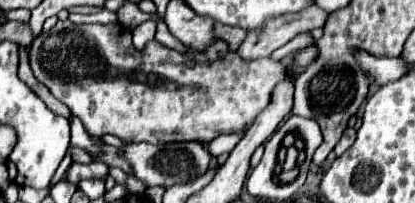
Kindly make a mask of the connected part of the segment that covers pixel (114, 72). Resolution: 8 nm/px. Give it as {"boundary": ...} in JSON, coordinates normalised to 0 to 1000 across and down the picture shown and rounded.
{"boundary":[[[169,94],[140,103],[120,163],[101,163],[72,232],[72,330],[96,409],[145,488],[169,547],[193,576],[222,675],[270,655],[294,695],[492,695],[506,704],[535,655],[593,645],[617,576],[646,527],[655,448],[670,409],[704,389],[680,310],[655,291],[588,300],[569,261],[511,320],[482,291],[472,330],[443,320],[443,271],[376,202],[357,212],[357,251],[328,251],[318,222],[313,143],[299,123],[178,123]]]}

